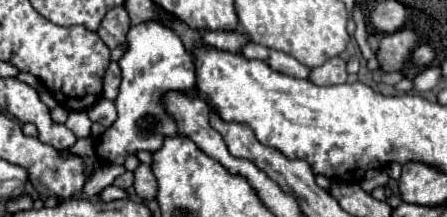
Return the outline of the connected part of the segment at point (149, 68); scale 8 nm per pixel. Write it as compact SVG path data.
M147 21L147 23L141 23L141 25L135 25L129 29L127 33L127 39L125 39L125 45L127 45L127 51L125 55L121 57L119 61L119 67L123 71L123 81L121 81L121 89L119 89L119 97L115 101L115 107L117 107L117 121L101 135L99 143L97 143L97 155L101 159L105 159L107 163L111 165L123 165L125 159L129 155L135 155L139 151L147 151L147 153L155 153L155 149L161 149L163 147L163 141L167 137L177 137L181 135L179 129L177 129L177 123L175 119L167 113L165 109L165 103L163 103L163 97L167 91L179 91L179 93L195 93L195 63L193 63L193 57L185 51L181 39L173 33L171 27L165 27L157 21Z

